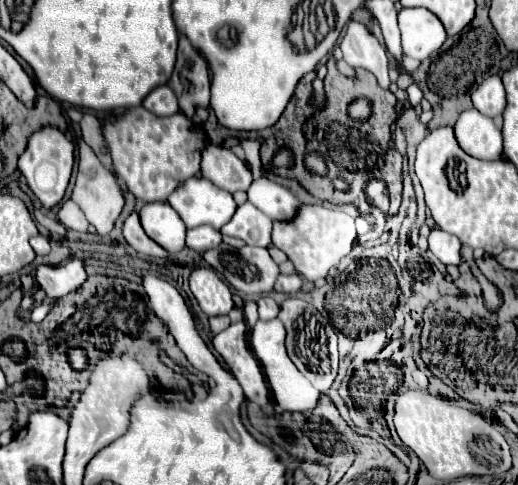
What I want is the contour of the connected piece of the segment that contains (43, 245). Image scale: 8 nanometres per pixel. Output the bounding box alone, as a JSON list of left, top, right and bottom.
[29,234,51,256]

